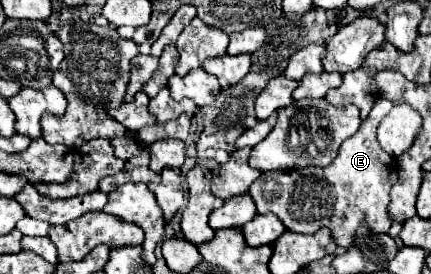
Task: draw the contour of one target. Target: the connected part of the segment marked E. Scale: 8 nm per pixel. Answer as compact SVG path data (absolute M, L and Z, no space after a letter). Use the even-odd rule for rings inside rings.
M379 98L365 122L361 122L357 134L341 144L337 158L325 166L307 166L299 170L269 170L263 172L251 186L249 196L257 204L259 214L273 212L285 224L287 230L299 234L315 234L319 228L329 228L345 250L355 236L361 222L367 222L373 230L387 234L393 220L389 216L389 190L397 182L397 162L377 142L377 126L389 114L391 102ZM347 212L347 228L345 228Z

